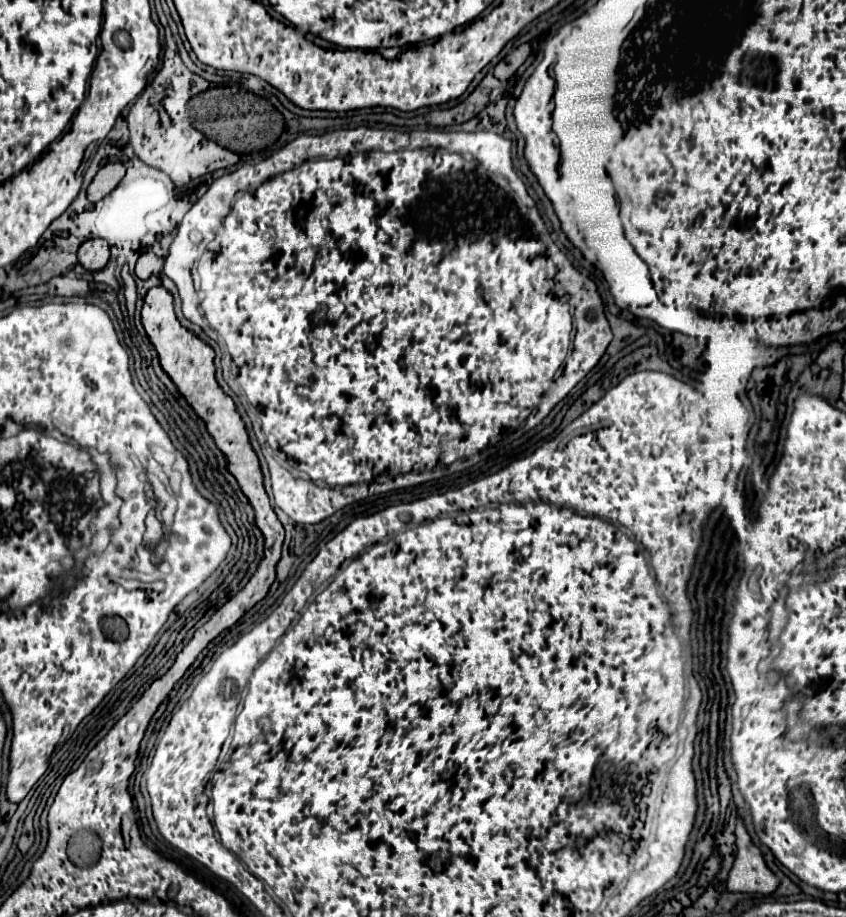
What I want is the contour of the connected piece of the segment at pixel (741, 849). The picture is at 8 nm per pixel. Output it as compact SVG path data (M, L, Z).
M738 821L735 830L736 859L728 873L728 889L744 893L772 893L778 887L778 877L766 867L760 849L750 841L744 825Z

